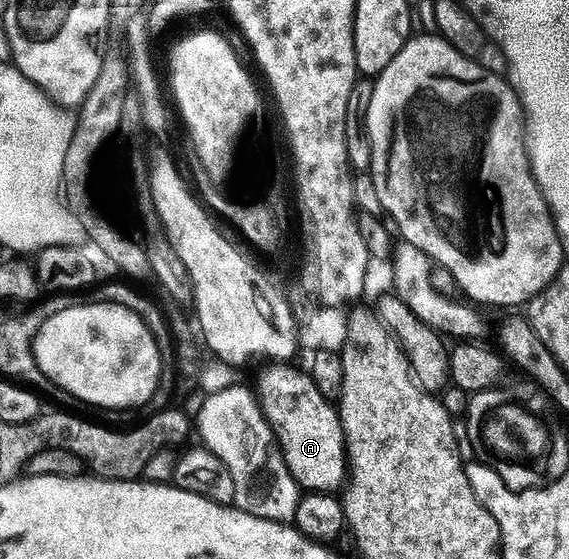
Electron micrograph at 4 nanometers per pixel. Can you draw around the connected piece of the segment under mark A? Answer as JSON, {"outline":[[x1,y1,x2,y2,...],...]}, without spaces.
{"outline":[[275,360,267,364,259,374,259,379,253,382,256,398,263,410,263,416,271,425,275,441,283,454,285,464,293,476,293,480,307,492,335,492,344,485,348,473,347,455,343,444,343,422,339,419,338,409,332,399,321,396,317,384,313,384,310,373,306,369,298,370,295,366,287,366,286,361]]}

